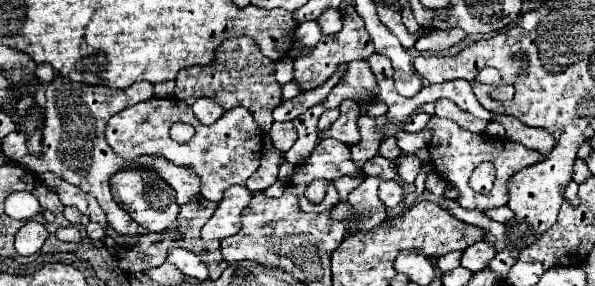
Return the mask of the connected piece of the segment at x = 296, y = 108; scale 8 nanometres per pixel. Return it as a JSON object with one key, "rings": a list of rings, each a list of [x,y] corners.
{"rings":[[[342,65],[342,69],[338,69],[338,73],[336,73],[334,77],[330,77],[330,81],[326,81],[324,85],[320,85],[320,87],[316,87],[316,89],[310,89],[310,91],[302,91],[300,95],[296,95],[296,97],[292,97],[292,99],[282,101],[282,103],[274,109],[274,121],[290,121],[290,119],[298,117],[302,111],[310,109],[312,105],[322,103],[322,101],[328,97],[332,85],[338,83],[338,77],[342,75],[342,71],[346,71],[346,65]]]}

